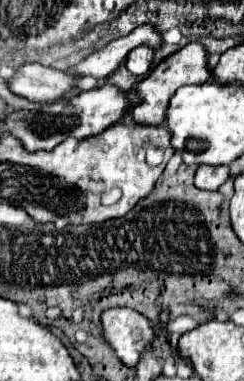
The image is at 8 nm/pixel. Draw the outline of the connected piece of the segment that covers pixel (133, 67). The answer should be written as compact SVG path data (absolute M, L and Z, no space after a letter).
M136 47L128 53L126 57L126 67L130 73L134 75L146 75L150 65L152 65L152 59L154 59L154 51L152 49L146 49L146 47Z

